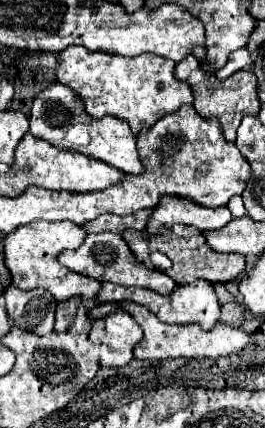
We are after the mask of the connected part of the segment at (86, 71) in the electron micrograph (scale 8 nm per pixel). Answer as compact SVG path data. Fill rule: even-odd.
M69 46L67 50L61 50L57 54L55 74L61 84L69 86L77 96L81 96L85 112L91 118L101 118L107 114L123 118L127 120L133 134L137 136L139 130L155 124L155 120L159 120L161 116L179 110L181 104L191 104L191 88L173 76L173 68L175 68L175 62L153 56L153 54L139 54L135 58L127 58L127 56L115 56L115 54L103 54L103 52L89 52L83 46Z

